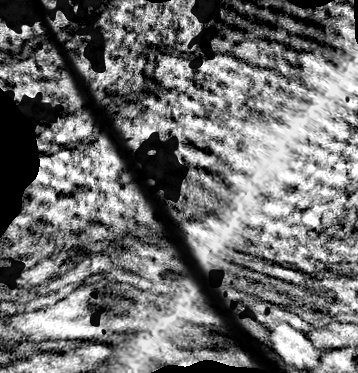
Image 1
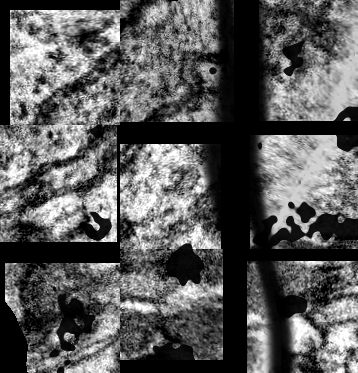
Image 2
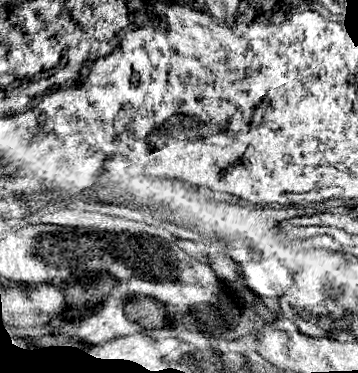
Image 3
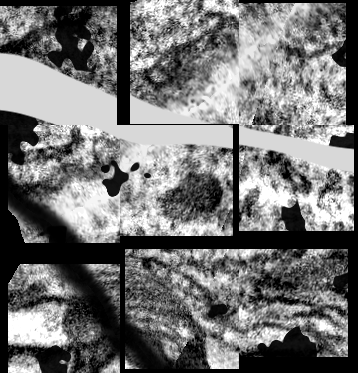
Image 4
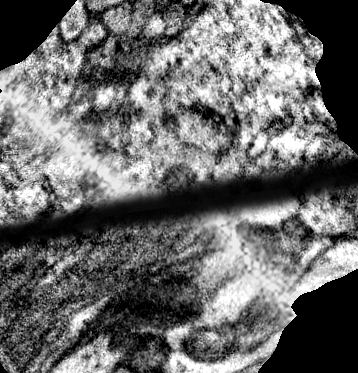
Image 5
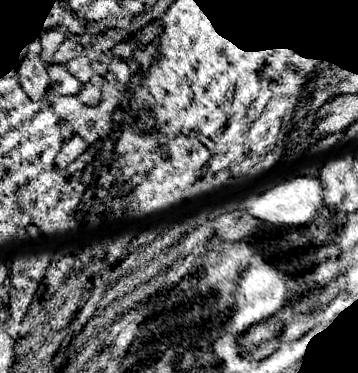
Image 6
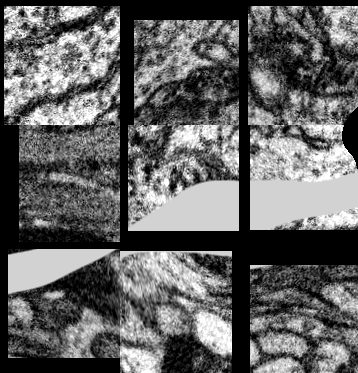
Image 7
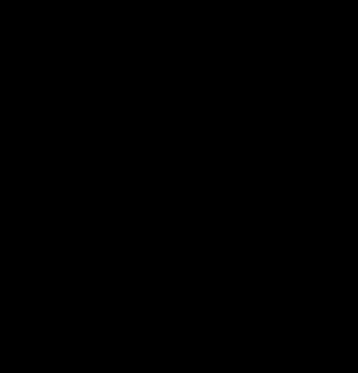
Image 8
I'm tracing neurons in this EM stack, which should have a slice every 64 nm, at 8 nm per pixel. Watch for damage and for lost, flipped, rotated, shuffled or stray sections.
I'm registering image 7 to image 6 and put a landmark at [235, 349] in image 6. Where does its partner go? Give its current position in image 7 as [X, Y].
[99, 340]

